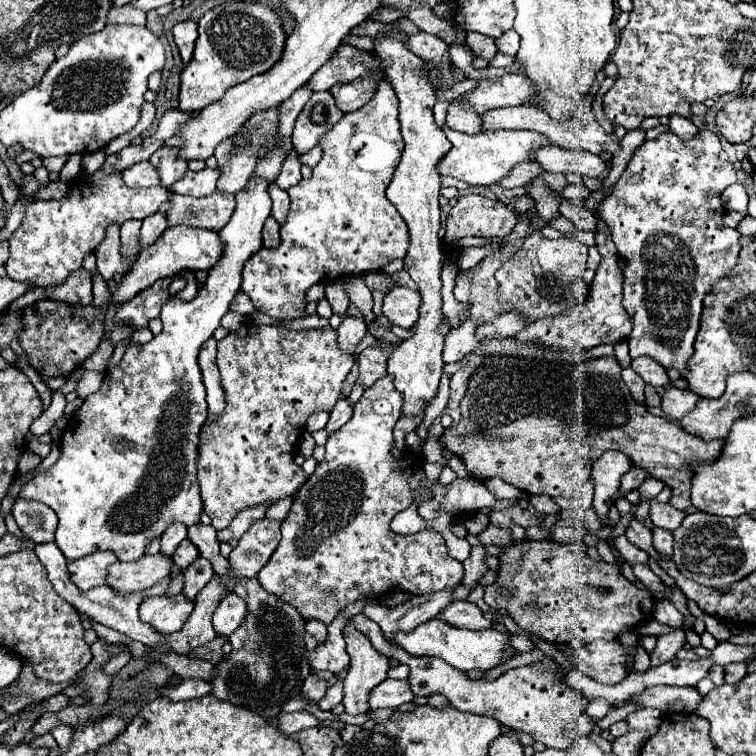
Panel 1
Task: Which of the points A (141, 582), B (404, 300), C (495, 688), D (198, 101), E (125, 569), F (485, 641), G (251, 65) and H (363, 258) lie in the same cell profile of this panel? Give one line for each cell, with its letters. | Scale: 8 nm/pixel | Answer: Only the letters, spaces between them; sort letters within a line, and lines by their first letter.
A E
B
C
D G
F
H

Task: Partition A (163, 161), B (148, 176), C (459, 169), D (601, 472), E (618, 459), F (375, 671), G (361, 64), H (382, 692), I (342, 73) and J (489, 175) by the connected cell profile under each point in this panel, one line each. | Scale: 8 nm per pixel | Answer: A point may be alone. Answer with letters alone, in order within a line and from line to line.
A
B
C J
D E
F
G I
H

